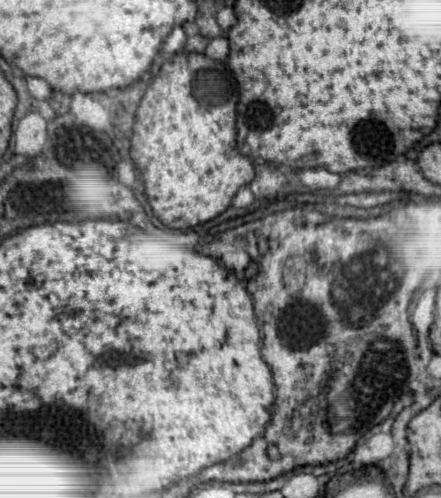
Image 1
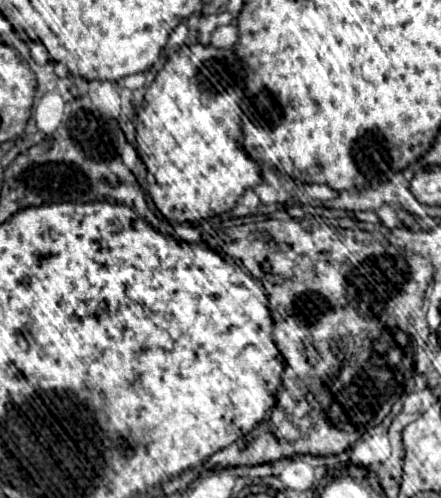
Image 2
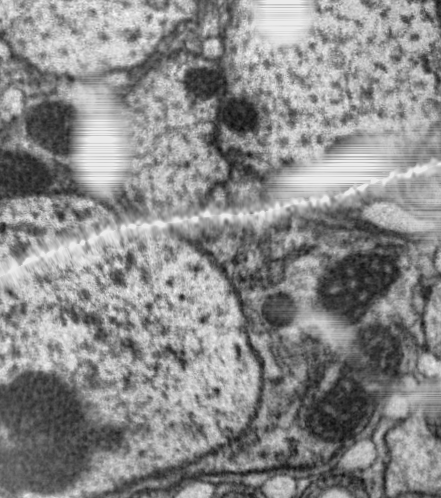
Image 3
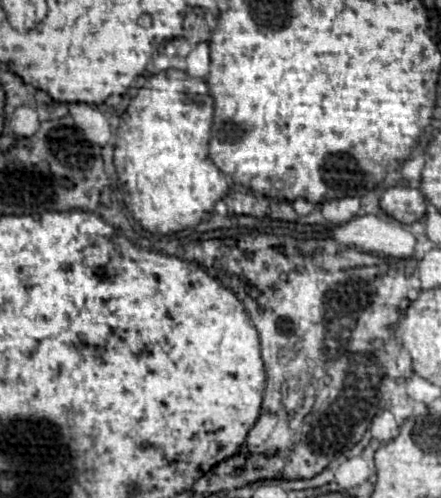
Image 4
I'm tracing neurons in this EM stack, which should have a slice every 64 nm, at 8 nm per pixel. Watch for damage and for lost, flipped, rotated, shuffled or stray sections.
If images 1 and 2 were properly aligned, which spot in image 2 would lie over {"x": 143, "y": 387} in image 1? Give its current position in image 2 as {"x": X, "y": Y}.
{"x": 144, "y": 380}

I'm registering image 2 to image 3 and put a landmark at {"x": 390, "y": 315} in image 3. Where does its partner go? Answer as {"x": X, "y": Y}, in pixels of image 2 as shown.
{"x": 406, "y": 315}

